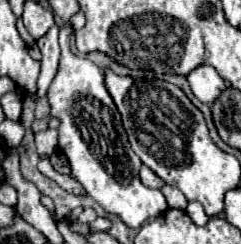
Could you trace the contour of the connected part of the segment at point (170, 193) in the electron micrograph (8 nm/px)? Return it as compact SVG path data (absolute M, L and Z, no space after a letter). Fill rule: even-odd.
M165 185L161 191L163 191L169 207L181 209L181 211L187 207L187 199L185 199L185 195L183 195L179 189L175 189L175 187L171 187L171 185Z

